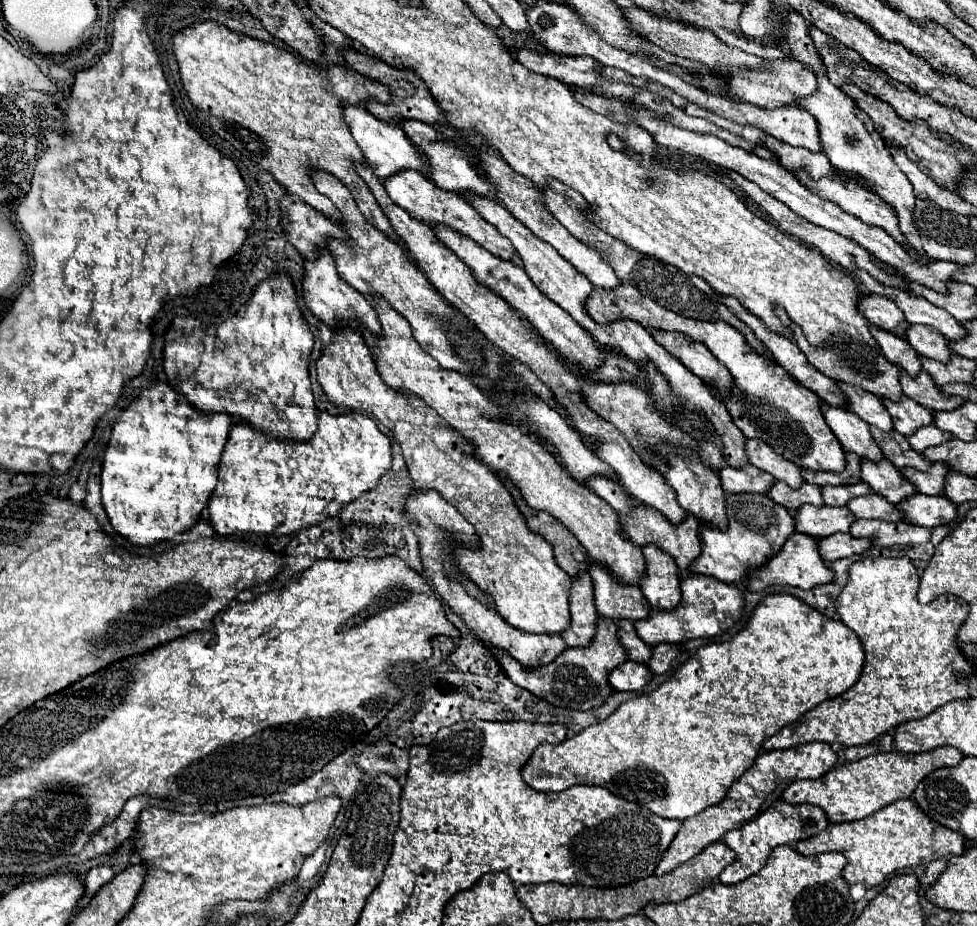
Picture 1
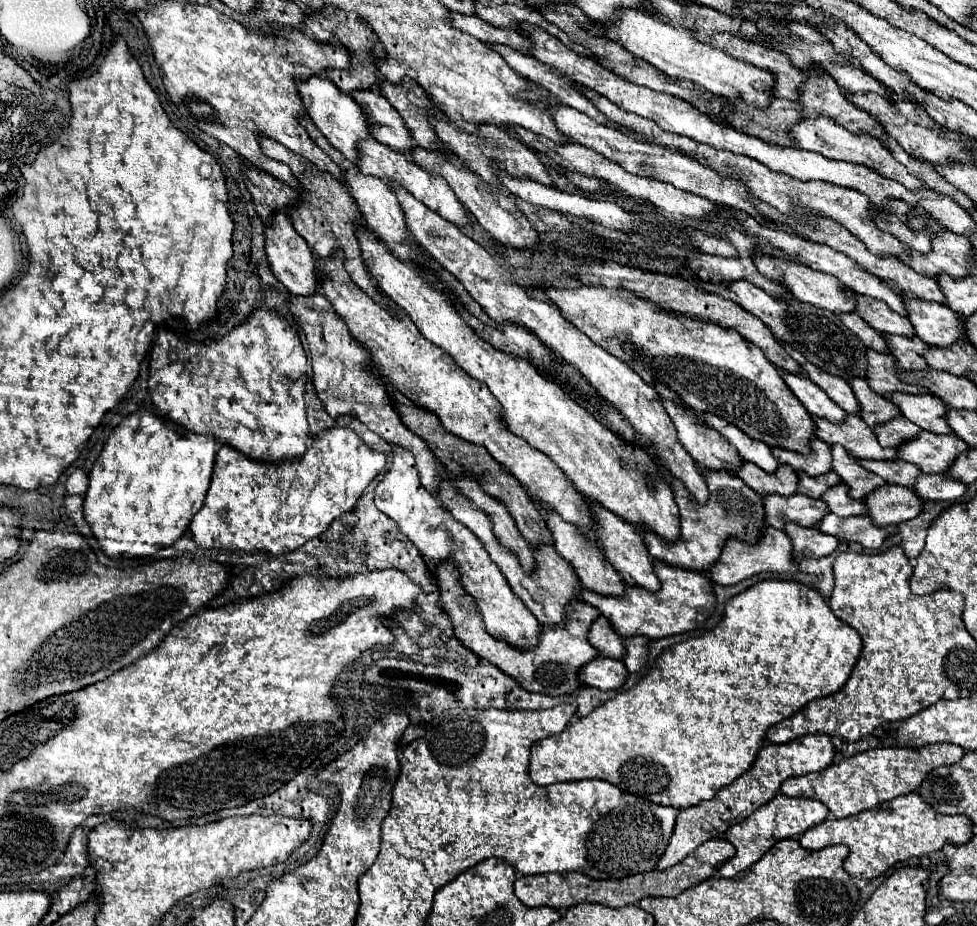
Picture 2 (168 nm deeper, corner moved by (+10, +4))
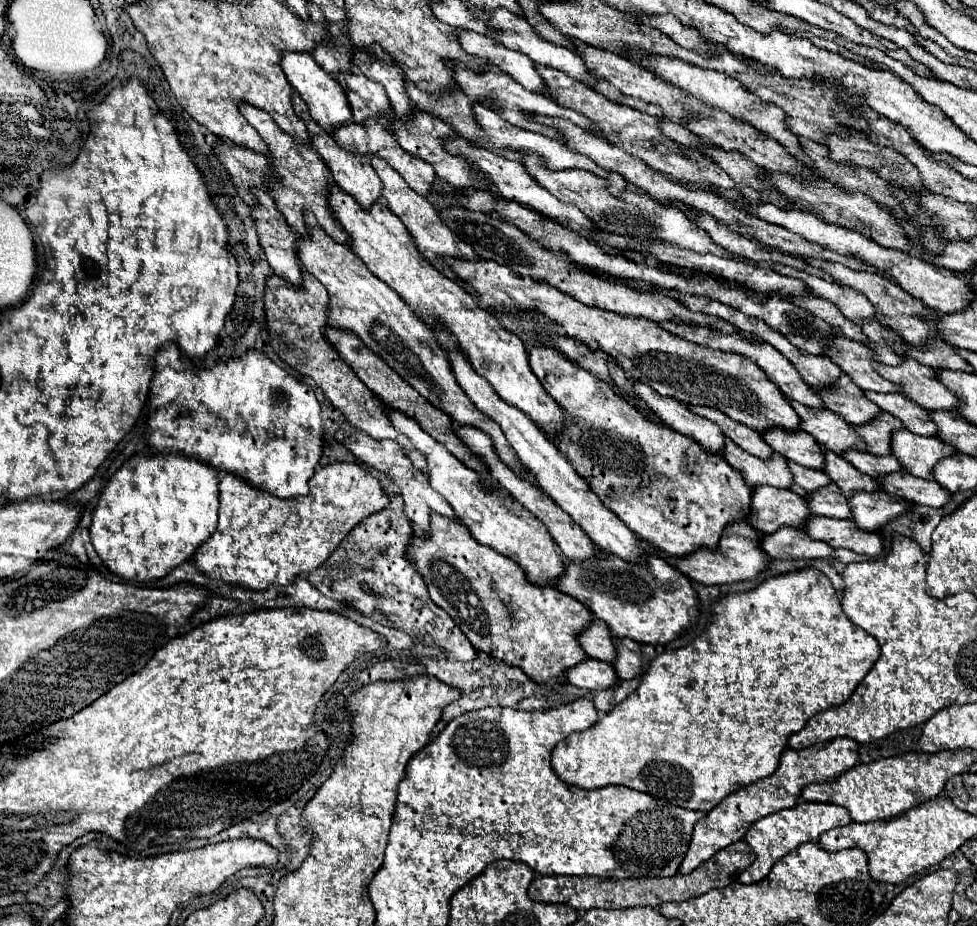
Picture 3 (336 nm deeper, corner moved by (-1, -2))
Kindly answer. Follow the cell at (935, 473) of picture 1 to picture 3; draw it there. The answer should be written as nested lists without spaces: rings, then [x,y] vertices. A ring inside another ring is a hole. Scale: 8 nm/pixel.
[[[846,452],[844,458],[856,466],[860,472],[872,476],[872,478],[880,478],[884,474],[892,474],[892,472],[902,472],[904,468],[900,468],[900,462],[896,460],[896,456],[888,454],[888,456],[874,456],[868,452]]]

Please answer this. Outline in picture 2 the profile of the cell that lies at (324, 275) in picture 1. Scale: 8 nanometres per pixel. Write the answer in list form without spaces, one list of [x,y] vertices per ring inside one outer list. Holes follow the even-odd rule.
[[[285,212],[273,214],[273,220],[265,224],[265,254],[269,260],[269,268],[275,278],[293,294],[313,294],[319,286],[319,274],[315,268],[315,254],[307,246],[307,242],[293,230],[291,220]]]

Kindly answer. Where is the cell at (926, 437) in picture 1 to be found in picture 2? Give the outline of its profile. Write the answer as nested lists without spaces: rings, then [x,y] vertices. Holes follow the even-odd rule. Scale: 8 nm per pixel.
[[[901,414],[895,416],[891,422],[883,422],[881,426],[873,426],[873,432],[877,434],[877,440],[881,446],[891,446],[897,448],[901,442],[911,440],[919,434],[919,426],[915,426],[913,422],[909,422],[907,418],[903,418]]]

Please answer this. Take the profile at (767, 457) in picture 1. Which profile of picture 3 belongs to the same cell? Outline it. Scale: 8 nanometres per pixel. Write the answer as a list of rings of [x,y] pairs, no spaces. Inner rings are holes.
[[[688,406],[692,412],[696,412],[698,416],[704,416],[712,422],[716,422],[720,426],[720,430],[732,440],[736,442],[742,450],[758,456],[758,458],[772,458],[774,450],[764,442],[764,438],[758,432],[752,432],[752,428],[744,428],[744,424],[736,424],[732,418],[724,416],[722,412],[714,410],[714,408],[704,408],[704,406]]]

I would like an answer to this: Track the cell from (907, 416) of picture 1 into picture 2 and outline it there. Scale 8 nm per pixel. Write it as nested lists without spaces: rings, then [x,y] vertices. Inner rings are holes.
[[[851,378],[849,384],[851,384],[851,388],[855,392],[855,398],[859,402],[859,414],[857,416],[867,426],[873,428],[875,424],[887,422],[887,420],[891,420],[891,418],[895,418],[899,414],[899,410],[889,400],[875,394],[873,390],[869,390],[865,378]]]

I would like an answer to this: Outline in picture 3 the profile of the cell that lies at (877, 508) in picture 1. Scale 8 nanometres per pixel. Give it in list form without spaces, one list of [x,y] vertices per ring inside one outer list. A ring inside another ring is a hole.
[[[830,484],[828,488],[820,488],[812,494],[808,494],[808,504],[812,514],[826,516],[826,518],[852,518],[852,510],[848,508],[848,500],[836,488],[836,484]]]

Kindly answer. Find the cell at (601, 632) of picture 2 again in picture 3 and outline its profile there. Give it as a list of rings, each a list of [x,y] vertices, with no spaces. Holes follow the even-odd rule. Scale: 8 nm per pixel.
[[[594,620],[580,636],[580,644],[584,648],[584,652],[590,658],[602,660],[602,662],[612,662],[616,660],[616,644],[612,640],[612,634],[606,628],[608,624],[604,624],[602,620]]]

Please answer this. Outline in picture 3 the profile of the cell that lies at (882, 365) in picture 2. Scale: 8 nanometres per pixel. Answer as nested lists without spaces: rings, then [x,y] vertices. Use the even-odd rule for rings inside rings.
[[[838,336],[828,354],[832,356],[832,362],[836,362],[842,372],[846,372],[862,390],[872,390],[872,392],[902,392],[898,384],[892,384],[884,380],[874,368],[872,368],[872,350],[862,344],[848,340],[844,336]]]

